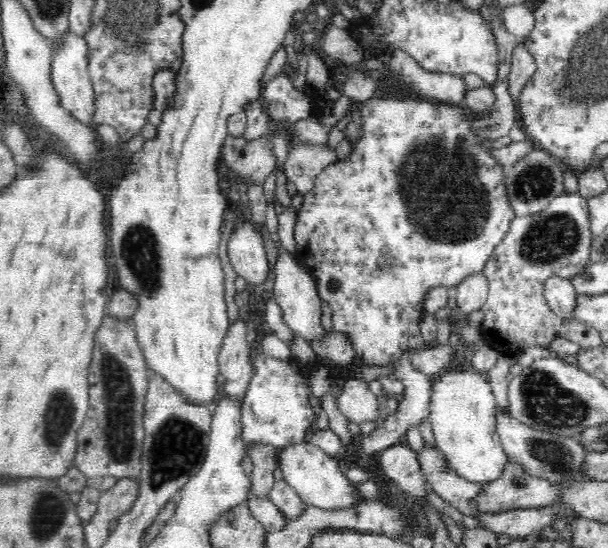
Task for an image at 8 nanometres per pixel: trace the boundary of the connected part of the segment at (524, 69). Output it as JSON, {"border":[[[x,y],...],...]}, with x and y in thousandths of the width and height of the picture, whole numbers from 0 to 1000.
{"border":[[[854,69],[852,78],[847,82],[842,99],[842,115],[839,120],[839,133],[834,139],[837,148],[837,168],[840,177],[849,182],[854,168],[863,157],[863,150],[880,131],[882,117],[877,100],[867,89],[867,82],[860,69]]]}

